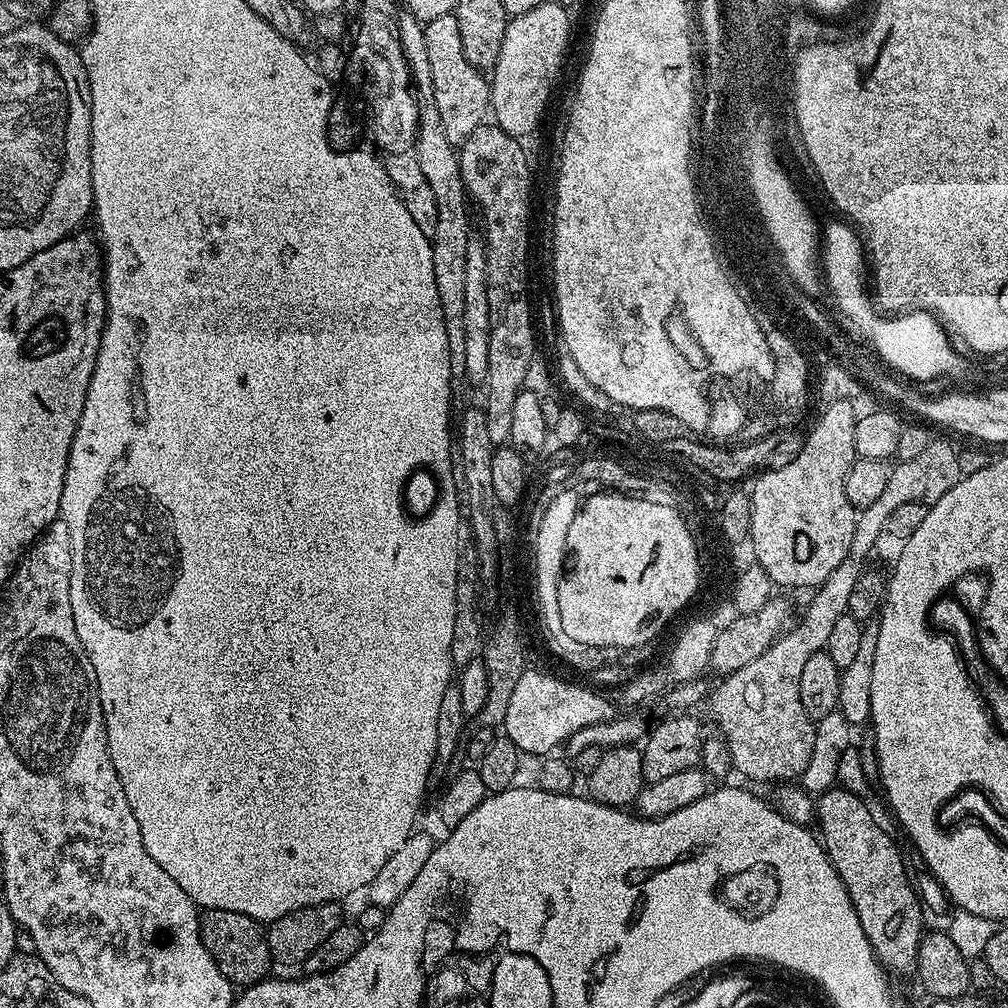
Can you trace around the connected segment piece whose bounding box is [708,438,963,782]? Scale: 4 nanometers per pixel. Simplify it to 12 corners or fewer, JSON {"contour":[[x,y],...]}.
{"contour":[[931,439],[859,511],[847,557],[762,655],[711,691],[736,774],[786,782],[813,756],[799,697],[898,506],[963,475]]}

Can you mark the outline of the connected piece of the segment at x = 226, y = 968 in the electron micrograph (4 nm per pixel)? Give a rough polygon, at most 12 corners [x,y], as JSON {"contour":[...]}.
{"contour":[[205,908],[200,937],[234,986],[274,968],[261,921]]}

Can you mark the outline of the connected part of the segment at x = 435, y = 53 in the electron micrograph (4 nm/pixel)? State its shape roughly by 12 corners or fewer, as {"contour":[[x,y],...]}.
{"contour":[[455,15],[424,24],[434,102],[459,146],[485,123],[490,80]]}

